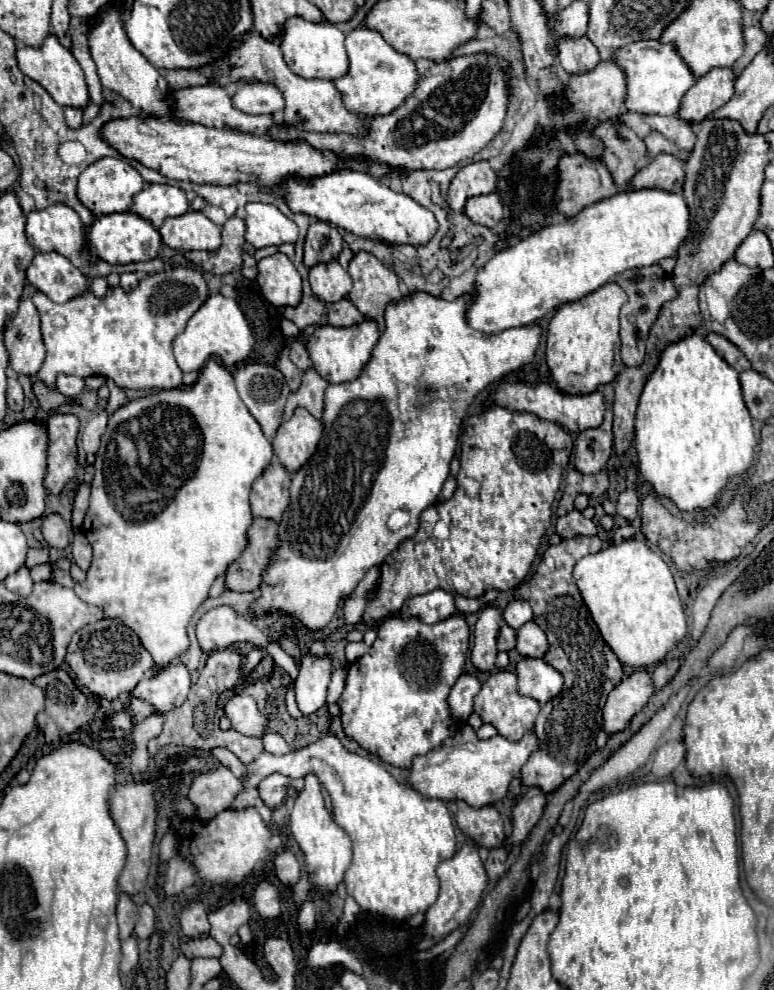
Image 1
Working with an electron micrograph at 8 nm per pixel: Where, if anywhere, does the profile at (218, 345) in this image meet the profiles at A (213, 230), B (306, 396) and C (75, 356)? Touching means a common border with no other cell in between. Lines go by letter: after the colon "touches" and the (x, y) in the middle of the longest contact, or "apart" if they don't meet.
A: apart
B: apart
C: touches (182, 332)

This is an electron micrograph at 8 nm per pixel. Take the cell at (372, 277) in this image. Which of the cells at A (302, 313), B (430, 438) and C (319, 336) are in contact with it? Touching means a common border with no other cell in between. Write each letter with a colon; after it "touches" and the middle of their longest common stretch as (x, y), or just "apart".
A: apart
B: touches (385, 309)
C: touches (376, 323)

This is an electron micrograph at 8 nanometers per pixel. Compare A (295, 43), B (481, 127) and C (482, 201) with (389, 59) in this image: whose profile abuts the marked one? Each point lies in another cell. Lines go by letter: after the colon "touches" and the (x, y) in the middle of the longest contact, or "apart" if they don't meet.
A: touches (347, 58)
B: touches (400, 104)
C: apart

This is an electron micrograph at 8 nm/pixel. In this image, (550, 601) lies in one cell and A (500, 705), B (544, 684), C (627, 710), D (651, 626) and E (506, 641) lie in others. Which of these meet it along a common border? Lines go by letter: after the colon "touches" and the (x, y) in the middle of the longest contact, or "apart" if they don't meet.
A: touches (536, 717)
B: touches (560, 673)
C: touches (605, 701)
D: touches (588, 608)
E: apart

